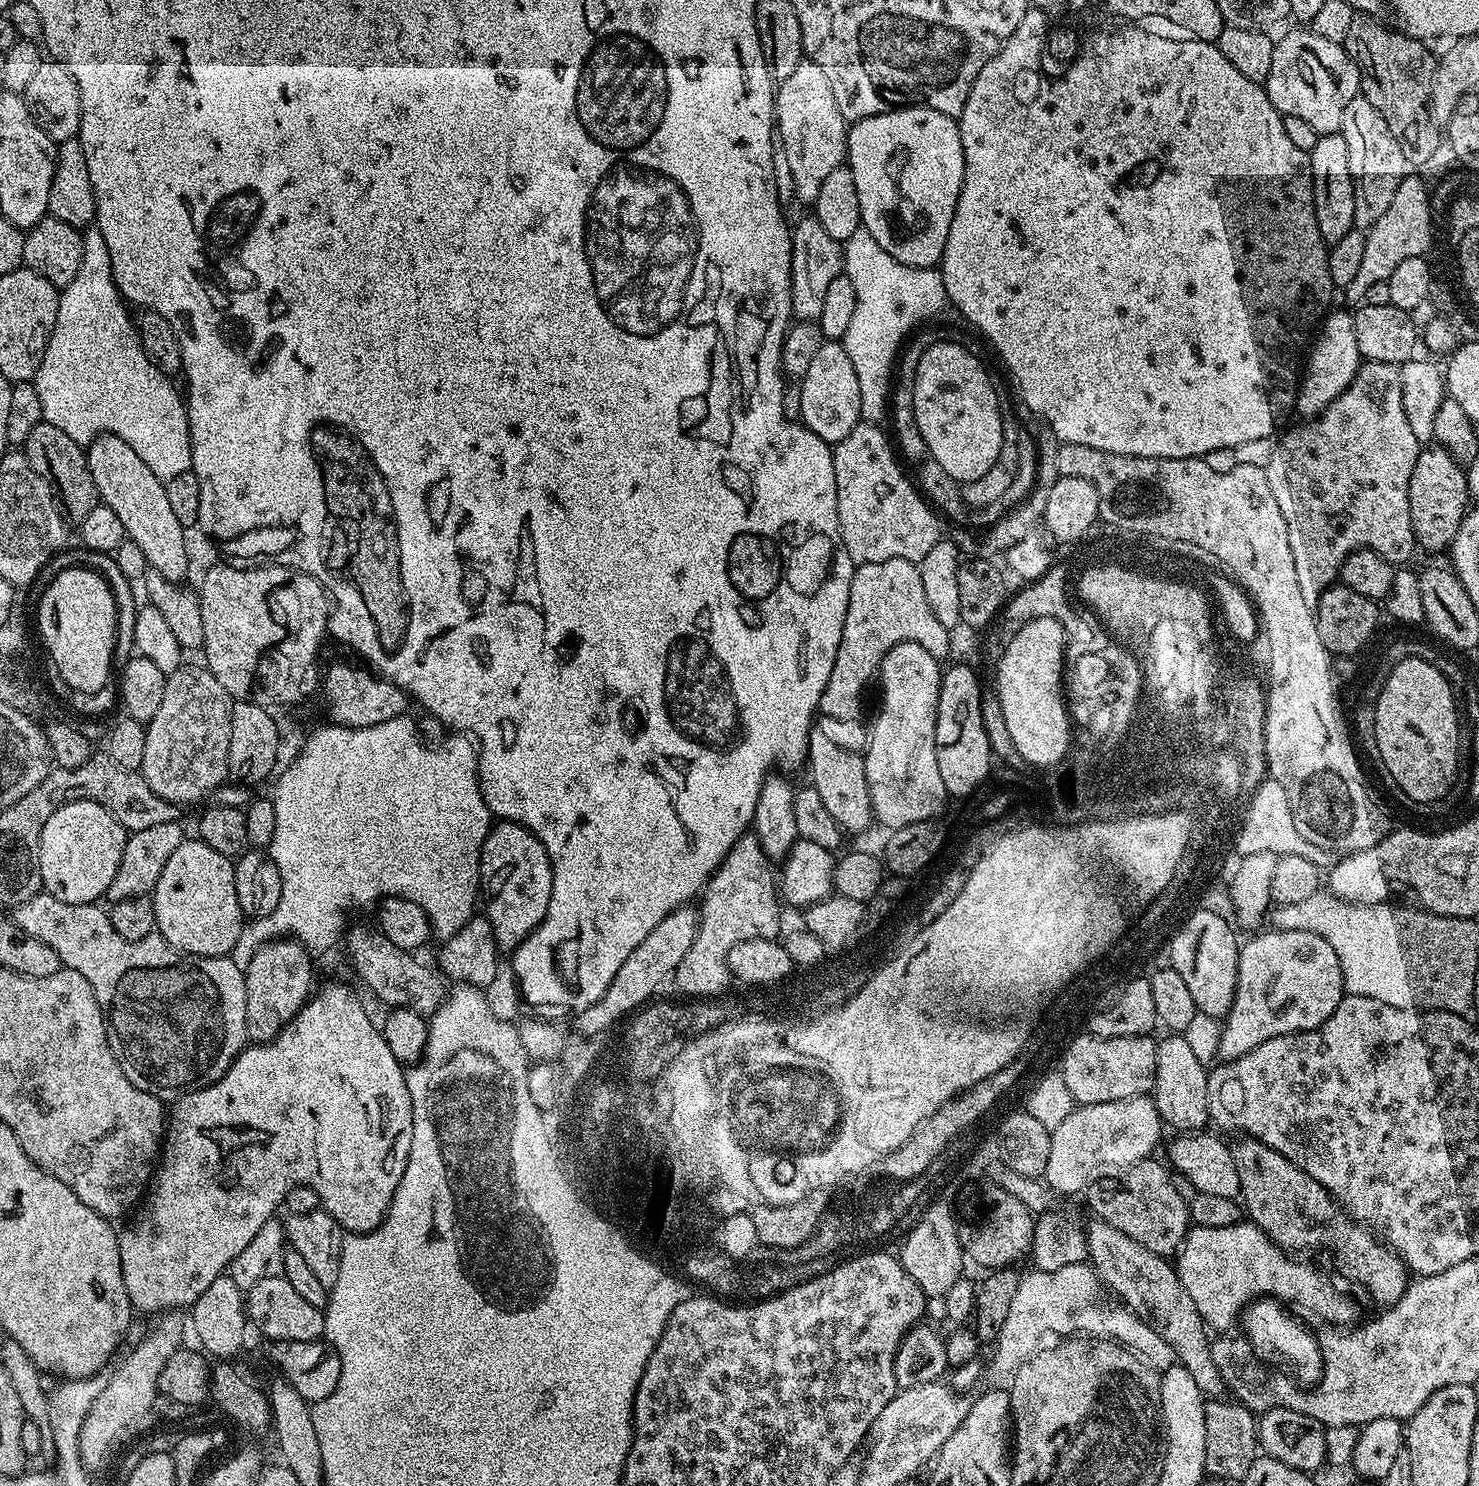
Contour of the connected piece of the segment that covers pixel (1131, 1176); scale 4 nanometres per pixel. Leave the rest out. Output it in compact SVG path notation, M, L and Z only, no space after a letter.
M1156 1158L1140 1160L1119 1176L1107 1176L1089 1184L1086 1197L1095 1219L1110 1222L1110 1226L1134 1238L1134 1242L1142 1242L1146 1250L1154 1250L1154 1254L1168 1258L1179 1253L1180 1245L1188 1235L1190 1221L1188 1207L1182 1194L1178 1194L1173 1173L1161 1164Z

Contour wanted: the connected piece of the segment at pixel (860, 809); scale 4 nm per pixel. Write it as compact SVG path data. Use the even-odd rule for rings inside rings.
M809 731L808 758L806 769L812 775L811 787L818 790L822 806L840 824L845 833L864 832L874 824L872 799L868 783L864 777L864 758L858 751L851 752L840 744L835 744L824 732Z

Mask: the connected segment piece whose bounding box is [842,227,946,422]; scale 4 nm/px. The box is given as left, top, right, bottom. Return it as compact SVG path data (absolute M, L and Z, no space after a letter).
M864 227L843 241L843 275L854 282L854 318L842 337L846 354L854 362L858 374L858 390L862 390L861 417L868 422L880 422L890 412L890 393L894 385L894 365L901 351L904 335L919 320L928 320L940 307L945 307L944 279L936 268L915 268L890 258Z

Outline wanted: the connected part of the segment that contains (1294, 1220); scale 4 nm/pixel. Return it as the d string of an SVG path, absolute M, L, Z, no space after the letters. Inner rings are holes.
M1253 1136L1240 1138L1237 1144L1231 1145L1234 1166L1238 1166L1238 1182L1240 1183L1239 1203L1246 1213L1247 1219L1256 1224L1274 1241L1278 1247L1289 1254L1308 1254L1304 1252L1316 1252L1320 1247L1333 1248L1332 1256L1336 1264L1352 1280L1365 1284L1372 1291L1372 1300L1381 1304L1381 1309L1392 1307L1402 1298L1404 1291L1410 1283L1408 1268L1400 1260L1400 1257L1381 1242L1375 1232L1368 1231L1364 1225L1352 1219L1335 1200L1332 1195L1323 1188L1306 1170L1294 1166L1290 1158L1278 1154L1270 1146L1266 1146L1261 1140L1255 1140Z

